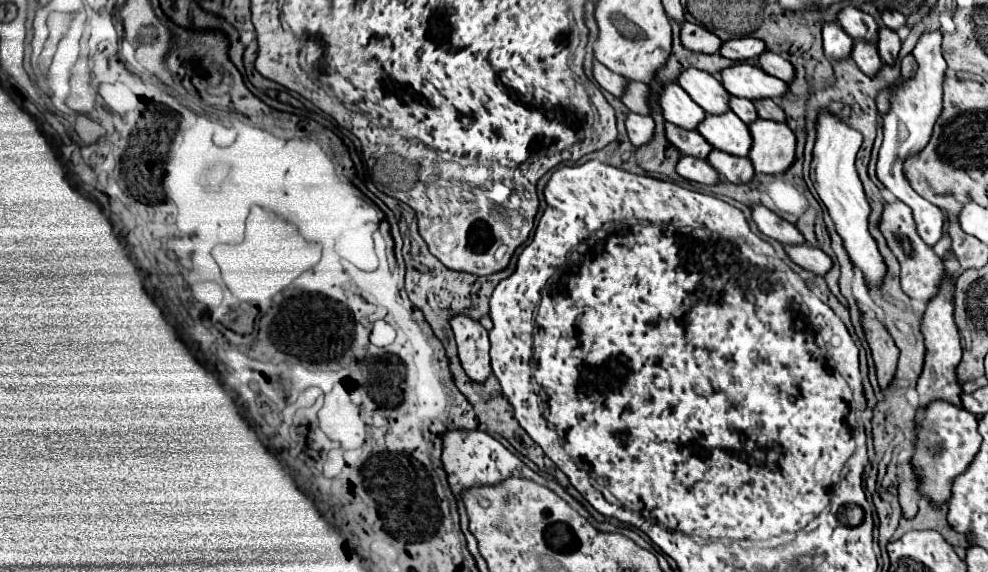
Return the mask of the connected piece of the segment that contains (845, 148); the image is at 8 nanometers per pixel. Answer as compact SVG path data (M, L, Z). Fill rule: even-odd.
M819 113L817 117L817 141L813 149L813 161L811 161L811 181L829 209L829 215L837 227L837 233L843 237L843 245L851 257L851 261L861 269L865 281L869 285L877 285L885 275L885 263L877 249L875 239L867 231L867 217L869 217L869 203L863 191L863 185L859 181L857 169L855 169L855 157L861 149L863 137L857 129L843 123L833 113Z

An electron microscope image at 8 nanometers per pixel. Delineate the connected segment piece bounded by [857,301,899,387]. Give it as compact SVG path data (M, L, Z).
M857 301L857 305L859 305L859 311L861 311L861 327L863 327L865 339L869 343L873 361L875 361L879 387L887 387L891 383L893 375L895 375L895 369L897 369L899 349L895 347L887 329L877 319L875 311L861 301Z

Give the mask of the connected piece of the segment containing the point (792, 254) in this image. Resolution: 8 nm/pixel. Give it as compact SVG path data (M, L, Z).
M801 243L801 245L783 245L783 249L793 263L797 263L799 267L807 271L813 271L815 275L825 275L831 269L829 255L825 255L817 247Z

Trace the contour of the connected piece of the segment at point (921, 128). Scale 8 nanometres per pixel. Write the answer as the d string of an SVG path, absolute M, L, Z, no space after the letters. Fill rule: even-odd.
M927 31L923 33L911 55L917 61L917 71L913 73L913 77L901 77L897 83L891 85L891 95L889 95L889 113L883 117L883 145L879 149L879 161L877 161L877 179L903 203L907 203L913 211L913 219L917 225L917 233L919 237L933 247L941 237L943 237L943 225L945 225L945 217L941 213L941 209L929 201L925 201L921 195L917 195L917 191L909 185L909 181L903 175L903 163L909 155L919 153L925 143L931 137L933 125L937 121L937 117L941 115L941 95L943 95L943 73L947 69L945 59L941 55L941 33L939 31Z

